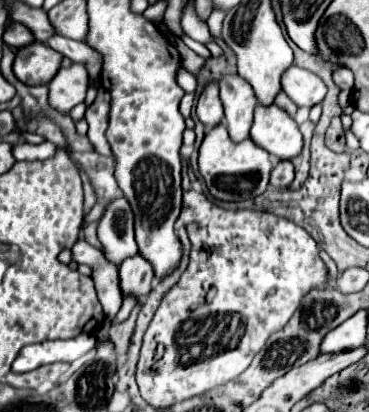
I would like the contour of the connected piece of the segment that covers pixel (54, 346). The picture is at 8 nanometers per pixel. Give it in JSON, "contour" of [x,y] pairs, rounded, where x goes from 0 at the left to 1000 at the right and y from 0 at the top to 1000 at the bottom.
{"contour":[[[217,811],[195,825],[125,825],[114,835],[81,835],[65,840],[49,864],[43,864],[43,903],[81,903],[92,893],[108,893],[119,883],[141,883],[141,879],[201,879],[217,864],[228,864],[233,854],[244,854],[255,845],[255,811]]]}

